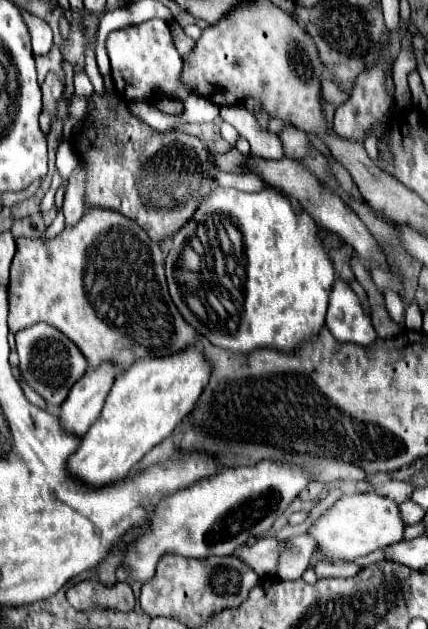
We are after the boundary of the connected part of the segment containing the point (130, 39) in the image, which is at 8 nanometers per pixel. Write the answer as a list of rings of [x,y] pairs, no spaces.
[[[150,19],[150,21],[144,21],[140,23],[138,27],[132,27],[132,29],[118,29],[118,31],[112,31],[106,39],[106,51],[108,51],[108,59],[110,59],[110,67],[112,67],[112,79],[116,83],[122,83],[124,87],[130,87],[132,89],[132,95],[122,95],[128,103],[130,101],[146,101],[150,95],[152,95],[152,89],[160,91],[164,97],[172,97],[172,99],[184,99],[184,97],[190,97],[190,95],[196,95],[192,93],[190,89],[182,87],[180,85],[180,71],[182,71],[182,57],[178,55],[176,47],[174,47],[174,41],[172,41],[172,35],[170,35],[170,29],[164,21],[160,19]]]

